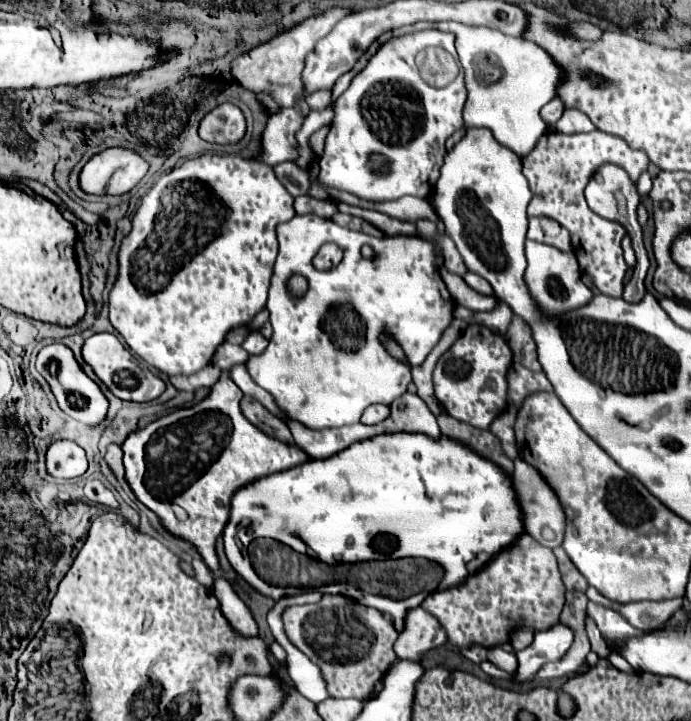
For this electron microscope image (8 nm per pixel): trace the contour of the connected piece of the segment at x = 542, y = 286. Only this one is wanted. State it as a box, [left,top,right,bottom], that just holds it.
[525,243,595,317]

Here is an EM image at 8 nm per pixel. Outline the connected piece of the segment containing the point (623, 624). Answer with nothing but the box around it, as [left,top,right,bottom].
[587,603,641,643]

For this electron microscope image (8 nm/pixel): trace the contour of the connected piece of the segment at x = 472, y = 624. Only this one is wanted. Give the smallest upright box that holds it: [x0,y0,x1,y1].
[421,533,565,647]

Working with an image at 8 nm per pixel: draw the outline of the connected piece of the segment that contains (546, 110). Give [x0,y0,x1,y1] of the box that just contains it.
[541,99,563,123]

